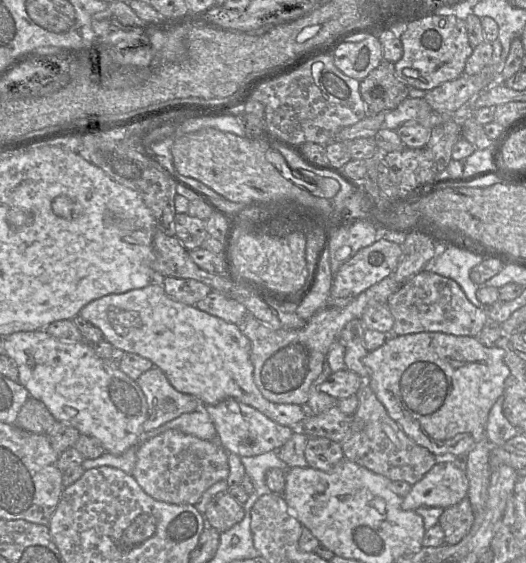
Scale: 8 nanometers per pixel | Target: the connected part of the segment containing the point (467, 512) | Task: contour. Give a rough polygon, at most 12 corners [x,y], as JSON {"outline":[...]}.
{"outline":[[467,498],[444,508],[438,525],[445,544],[470,532],[474,516]]}

